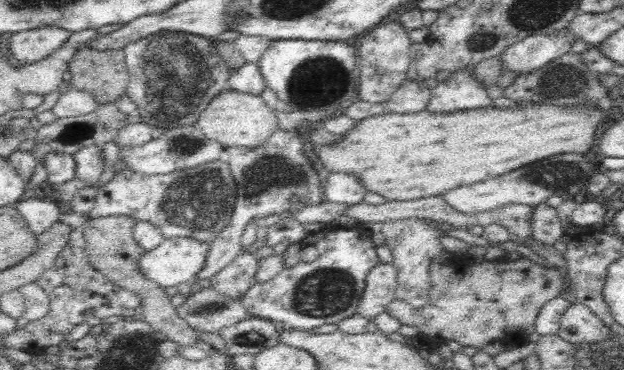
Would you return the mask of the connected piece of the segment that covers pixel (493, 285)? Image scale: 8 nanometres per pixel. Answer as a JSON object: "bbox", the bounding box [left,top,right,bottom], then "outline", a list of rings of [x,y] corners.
{"bbox":[385,252,566,350],"outline":[[[443,252],[431,259],[428,266],[430,278],[428,299],[423,307],[413,307],[405,300],[396,298],[389,305],[386,305],[385,312],[392,315],[399,321],[400,325],[411,325],[417,328],[418,337],[425,339],[425,346],[433,350],[435,347],[446,344],[449,340],[459,342],[462,346],[473,347],[481,350],[484,346],[495,341],[501,343],[517,343],[521,346],[525,344],[525,337],[534,333],[534,321],[543,305],[551,301],[554,297],[565,294],[566,274],[558,268],[547,268],[543,265],[533,263],[529,259],[521,256],[515,262],[508,258],[475,262],[469,254],[443,257]]]}

